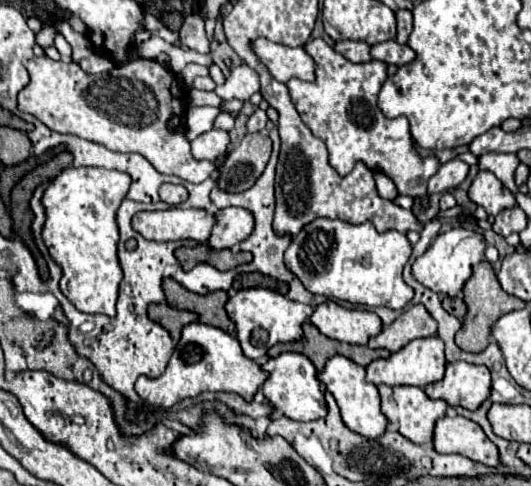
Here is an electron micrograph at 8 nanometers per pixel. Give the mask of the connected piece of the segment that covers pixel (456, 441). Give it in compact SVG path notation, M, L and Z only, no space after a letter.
M443 417L435 423L433 447L439 453L457 453L471 461L495 467L499 463L497 447L485 437L483 429L465 417Z

